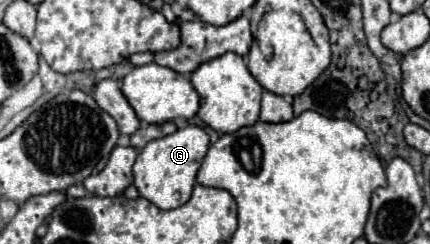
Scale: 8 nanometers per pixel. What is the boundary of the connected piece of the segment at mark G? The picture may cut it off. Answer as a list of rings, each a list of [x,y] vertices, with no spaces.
[[[199,126],[179,128],[177,132],[151,140],[137,156],[133,164],[133,184],[143,198],[153,202],[161,210],[171,210],[185,204],[191,198],[197,170],[209,150],[209,136]]]

